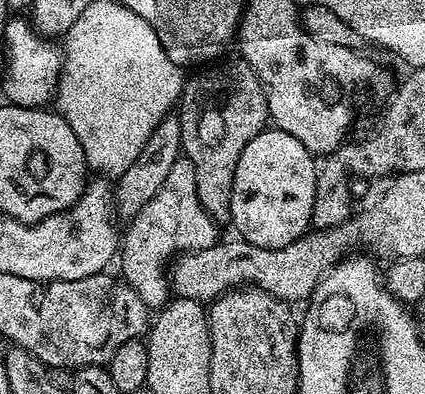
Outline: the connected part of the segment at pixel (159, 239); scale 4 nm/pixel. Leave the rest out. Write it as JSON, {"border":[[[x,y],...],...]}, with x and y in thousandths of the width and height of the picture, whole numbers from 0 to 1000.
{"border":[[[426,396],[400,426],[381,477],[301,566],[301,586],[289,586],[278,624],[280,693],[325,751],[353,782],[374,782],[400,756],[398,675],[407,655],[426,640],[471,635],[480,624],[504,624],[513,612],[513,566],[475,528],[466,508],[466,467],[456,457],[456,416]]]}

